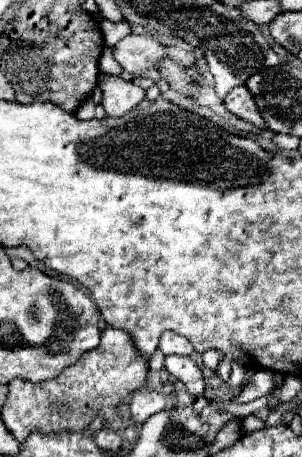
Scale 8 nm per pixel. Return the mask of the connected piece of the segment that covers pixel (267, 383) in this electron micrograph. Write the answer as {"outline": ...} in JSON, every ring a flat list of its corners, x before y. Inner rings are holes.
{"outline":[[264,369,264,371,255,371,249,385,244,386,241,393,233,398,233,403,248,403,255,399,266,396,270,393,275,385,274,378,275,372]]}

